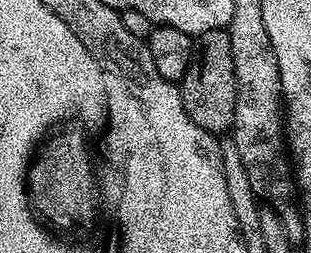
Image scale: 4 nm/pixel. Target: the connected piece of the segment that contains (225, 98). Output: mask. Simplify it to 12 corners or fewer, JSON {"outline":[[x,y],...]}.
{"outline":[[229,30],[194,39],[180,81],[200,129],[229,132],[236,77]]}

